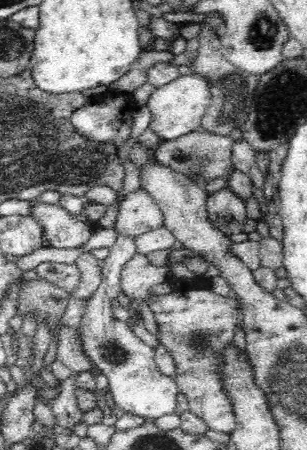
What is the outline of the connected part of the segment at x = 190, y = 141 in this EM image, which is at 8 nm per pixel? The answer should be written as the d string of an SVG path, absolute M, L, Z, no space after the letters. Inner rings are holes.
M193 131L181 135L173 141L165 141L156 147L154 159L161 165L185 174L195 183L208 183L216 177L231 173L234 161L231 159L233 139L230 136L211 134L207 131Z

